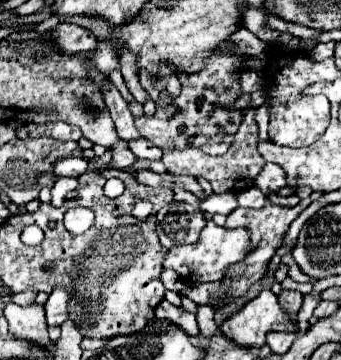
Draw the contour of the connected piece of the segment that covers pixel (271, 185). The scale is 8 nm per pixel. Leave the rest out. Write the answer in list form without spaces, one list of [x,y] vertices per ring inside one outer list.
[[[266,164],[264,170],[260,170],[260,174],[256,176],[256,182],[254,186],[258,190],[262,190],[266,196],[278,188],[284,188],[286,186],[286,176],[284,176],[284,170],[276,164]]]

